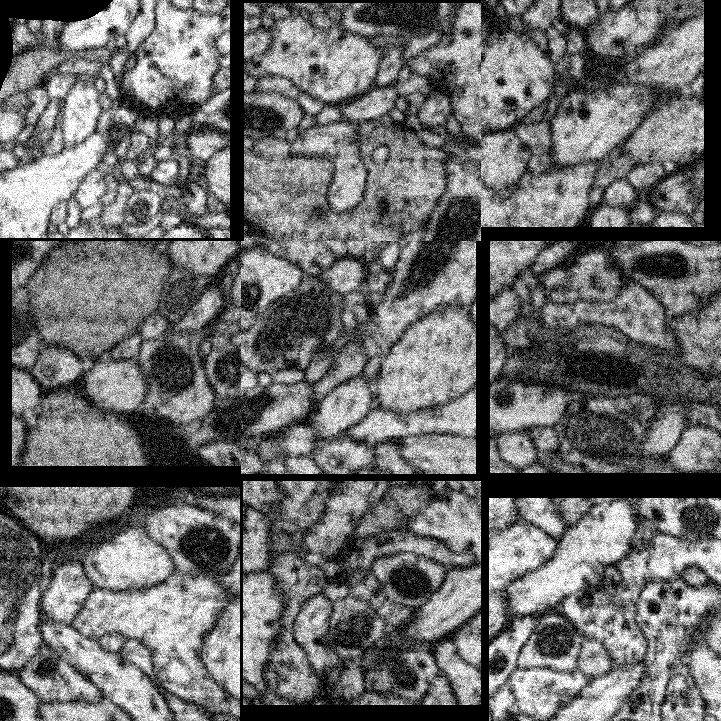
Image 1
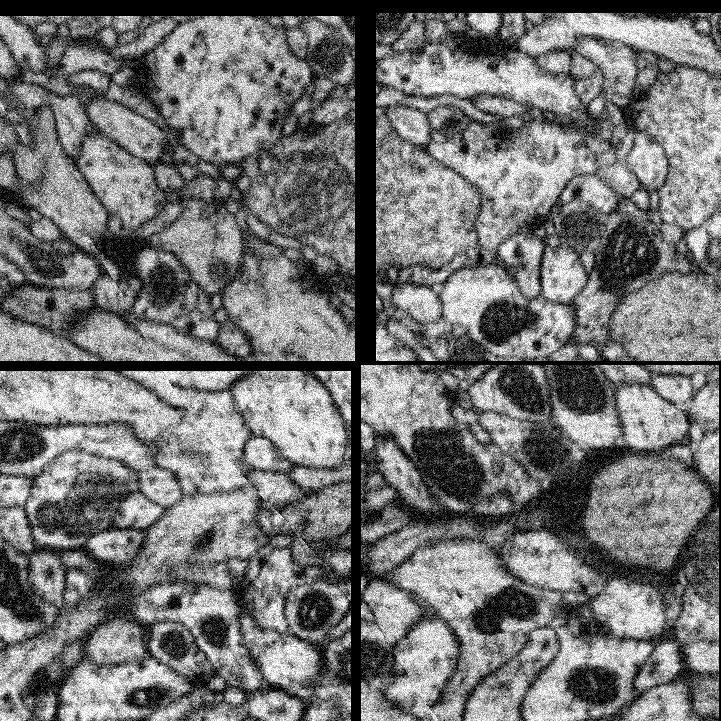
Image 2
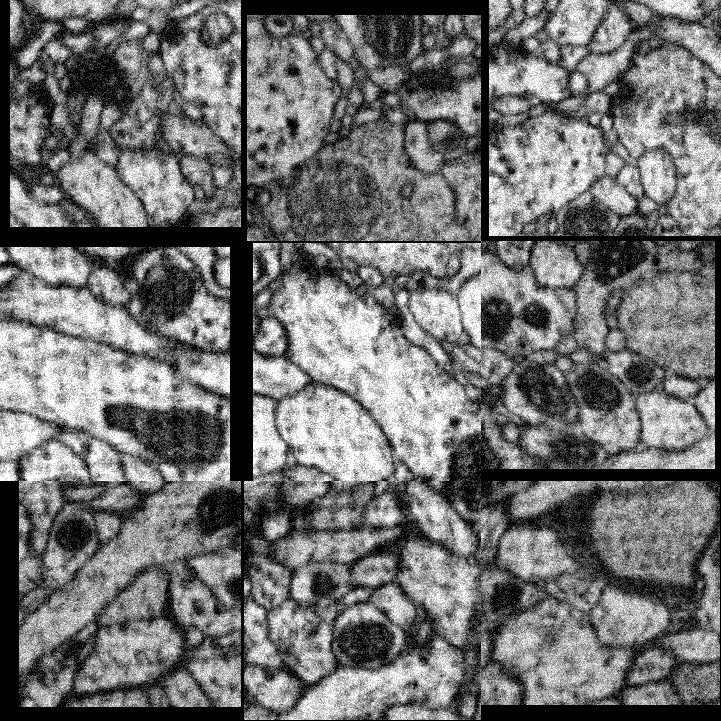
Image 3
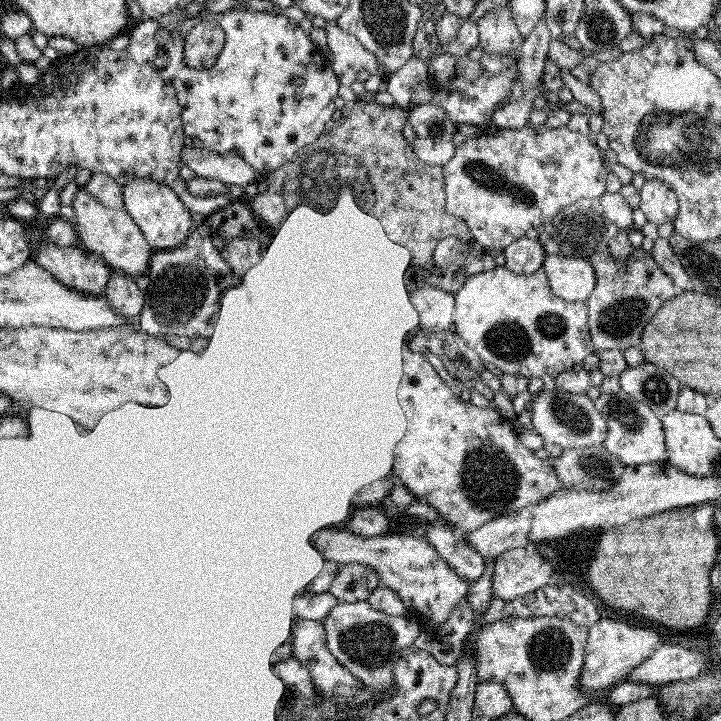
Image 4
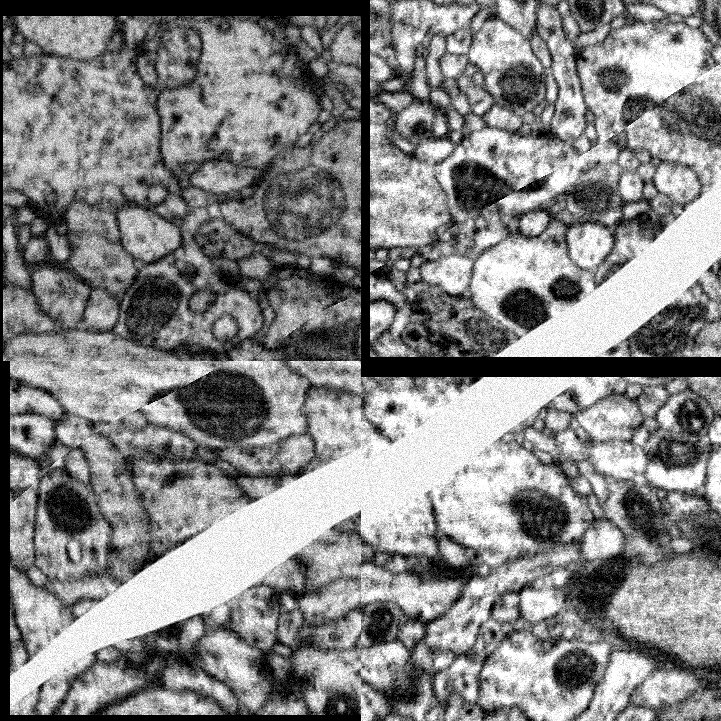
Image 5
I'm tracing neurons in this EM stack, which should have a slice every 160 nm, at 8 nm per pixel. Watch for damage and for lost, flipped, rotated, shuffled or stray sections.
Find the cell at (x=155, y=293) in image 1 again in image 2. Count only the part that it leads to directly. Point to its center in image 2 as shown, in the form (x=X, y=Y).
(x=683, y=327)

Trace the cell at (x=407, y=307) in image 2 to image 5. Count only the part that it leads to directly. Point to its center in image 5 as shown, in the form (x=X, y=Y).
(x=453, y=274)

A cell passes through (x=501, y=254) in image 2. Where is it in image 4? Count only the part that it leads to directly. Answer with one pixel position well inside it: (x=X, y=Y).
(x=525, y=257)

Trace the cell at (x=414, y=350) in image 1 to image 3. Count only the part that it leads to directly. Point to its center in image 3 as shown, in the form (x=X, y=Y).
(x=326, y=430)

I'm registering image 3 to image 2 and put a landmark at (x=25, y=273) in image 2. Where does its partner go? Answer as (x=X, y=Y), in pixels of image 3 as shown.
(x=12, y=251)

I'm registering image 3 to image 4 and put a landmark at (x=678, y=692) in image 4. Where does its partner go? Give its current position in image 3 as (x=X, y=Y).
(x=676, y=675)

